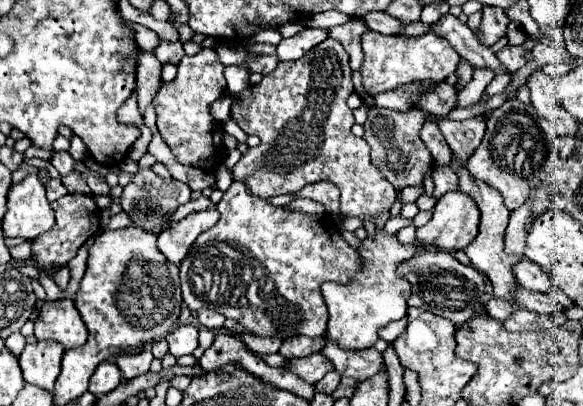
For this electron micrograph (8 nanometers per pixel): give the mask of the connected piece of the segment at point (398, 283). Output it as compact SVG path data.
M377 230L373 240L363 240L359 254L365 260L365 268L347 286L335 282L325 282L321 286L325 304L329 308L329 324L323 338L325 342L337 342L337 346L343 350L373 348L383 326L407 316L407 298L411 292L411 284L405 278L397 278L395 268L399 262L415 254L415 246L403 246L395 236L387 236L383 230Z

